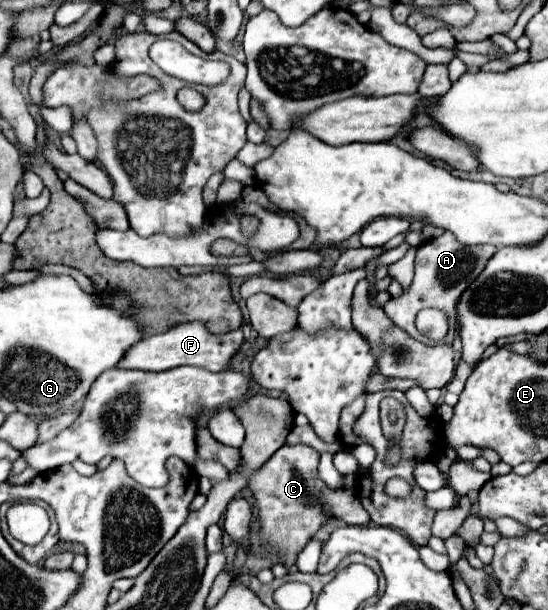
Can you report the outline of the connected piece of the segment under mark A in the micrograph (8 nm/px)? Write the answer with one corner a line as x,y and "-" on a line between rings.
444,232
442,236
438,238
432,238
428,242
424,242
422,246
418,246
416,250
416,274
414,274
414,282
410,286
410,290
402,292
400,298
396,300
390,300
384,304
384,312
388,314
388,318
404,328
410,336
418,338
420,342
428,342
414,326
414,318
416,318
416,312
420,312
422,308
438,308
442,312
446,312
448,316
448,324
450,324
450,332
448,336
442,340
442,342
452,342
452,336
454,336
454,330
456,330
456,312
454,312
454,306
460,298
460,292
480,274
480,270
486,266
486,262
494,256
496,252
496,246
492,244
480,244
480,246
464,246
462,242
458,242
454,238
452,232

